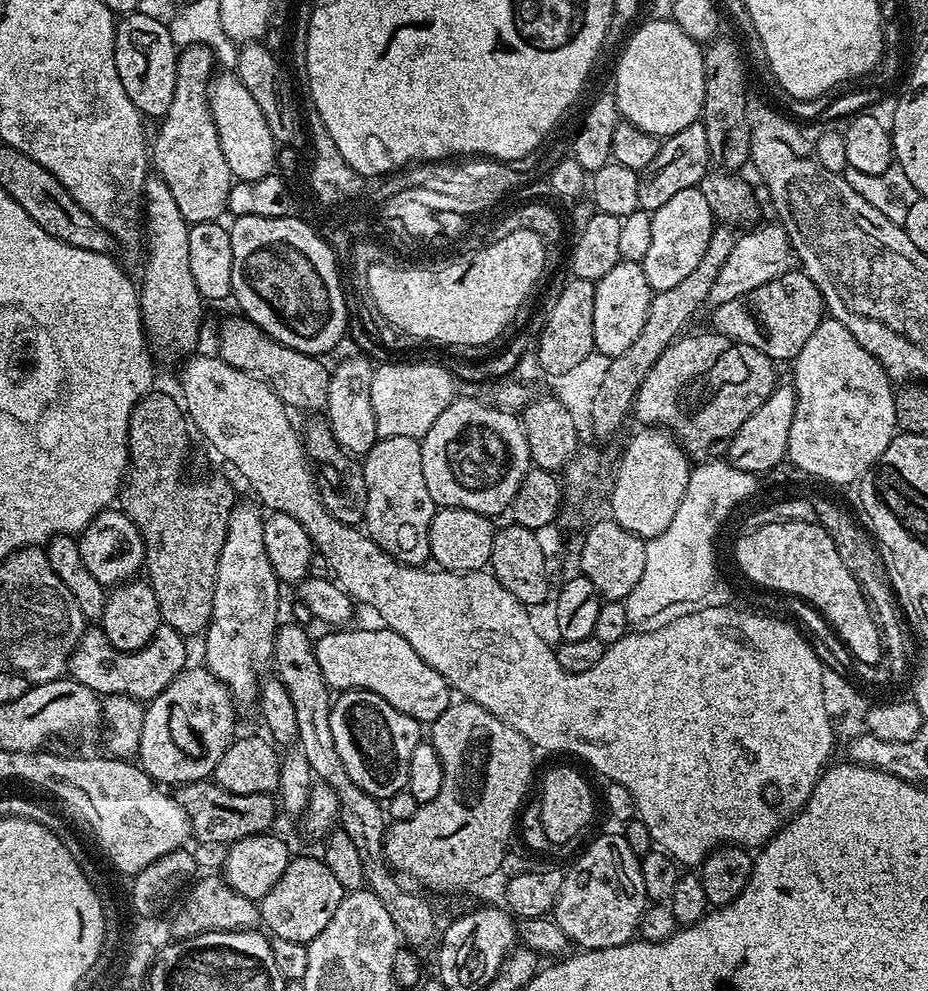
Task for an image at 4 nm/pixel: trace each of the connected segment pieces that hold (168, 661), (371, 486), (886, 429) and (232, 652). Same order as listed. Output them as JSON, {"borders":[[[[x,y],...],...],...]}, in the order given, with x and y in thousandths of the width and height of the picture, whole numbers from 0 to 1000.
{"borders":[[[[173,629],[165,644],[148,658],[129,658],[114,644],[111,634],[92,633],[88,644],[73,666],[73,678],[77,685],[88,688],[97,696],[112,702],[139,702],[141,706],[158,708],[165,706],[204,669],[204,647],[192,636]]],[[[406,443],[405,449],[391,461],[390,475],[394,497],[391,528],[397,529],[395,540],[431,569],[456,570],[462,564],[461,536],[472,511],[463,503],[463,494],[459,494],[459,482],[455,482],[453,444]]],[[[889,321],[869,341],[864,353],[852,368],[851,386],[858,394],[856,426],[851,426],[848,463],[863,471],[872,481],[893,484],[897,488],[926,485],[950,462],[955,450],[968,438],[966,430],[966,396],[962,384],[953,376],[942,357],[928,349],[907,325]]],[[[255,508],[248,519],[244,547],[239,547],[239,559],[235,563],[228,627],[219,643],[219,669],[241,689],[259,712],[277,709],[282,689],[280,677],[294,669],[293,657],[303,625],[304,590],[287,559],[286,522],[280,521],[281,514],[272,509]]]]}

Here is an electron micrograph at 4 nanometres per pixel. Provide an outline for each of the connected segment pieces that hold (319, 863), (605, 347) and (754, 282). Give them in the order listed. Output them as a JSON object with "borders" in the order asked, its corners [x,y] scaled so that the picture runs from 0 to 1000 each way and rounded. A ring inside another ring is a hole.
{"borders":[[[[323,864],[319,868],[318,865],[311,867],[308,879],[304,886],[300,886],[300,890],[295,890],[291,902],[278,909],[280,926],[283,935],[294,946],[332,954],[335,949],[343,947],[343,942],[347,942],[347,938],[351,938],[351,930],[360,926],[360,918],[364,918],[372,903],[372,896],[360,886],[348,867]]],[[[672,261],[664,265],[662,272],[649,276],[641,288],[640,352],[649,358],[662,360],[671,357],[688,342],[688,337],[696,326],[696,317],[700,313],[703,290],[700,285],[696,285],[693,265]]],[[[838,224],[811,229],[796,235],[791,244],[791,252],[787,252],[778,272],[774,272],[774,281],[769,281],[769,289],[765,289],[762,310],[764,312],[778,309],[778,305],[791,305],[800,301],[800,297],[809,297],[817,289],[825,289],[834,281],[850,273],[849,261],[855,261],[853,246],[849,243],[847,232]]]]}

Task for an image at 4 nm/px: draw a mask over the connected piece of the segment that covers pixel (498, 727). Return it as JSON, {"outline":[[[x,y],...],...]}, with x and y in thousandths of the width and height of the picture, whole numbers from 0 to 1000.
{"outline":[[[492,705],[472,725],[464,728],[463,749],[472,757],[476,769],[476,797],[472,805],[452,812],[445,823],[417,832],[414,843],[414,862],[428,881],[436,880],[453,892],[470,900],[496,900],[539,876],[547,851],[558,836],[558,820],[570,802],[569,790],[573,787],[573,759],[575,752],[558,737],[545,733],[528,716],[515,712],[510,706]]]}

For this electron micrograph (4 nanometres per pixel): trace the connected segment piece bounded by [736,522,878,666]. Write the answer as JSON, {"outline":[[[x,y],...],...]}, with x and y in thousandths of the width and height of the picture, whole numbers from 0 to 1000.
{"outline":[[[834,527],[830,531],[821,531],[803,536],[802,545],[793,549],[793,567],[802,573],[802,581],[806,585],[811,585],[815,589],[820,589],[821,594],[831,595],[833,598],[844,599],[846,602],[858,602],[875,610],[891,626],[893,633],[901,642],[908,647],[918,650],[914,657],[917,665],[926,669],[927,672],[935,670],[941,663],[941,658],[946,645],[945,633],[942,632],[941,625],[938,624],[938,616],[934,615],[933,603],[930,602],[929,595],[920,585],[920,579],[912,575],[907,563],[903,563],[903,555],[894,543],[894,539],[884,530],[873,527]]]}

